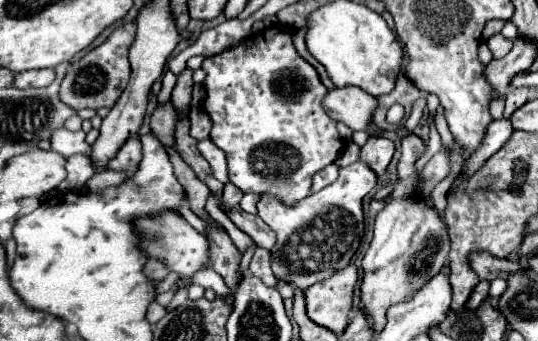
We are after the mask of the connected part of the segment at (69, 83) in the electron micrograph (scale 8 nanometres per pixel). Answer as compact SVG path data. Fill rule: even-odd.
M135 22L121 24L117 30L111 32L111 36L101 46L89 50L83 58L71 62L71 66L67 68L67 74L61 82L61 90L59 90L61 102L75 110L111 108L117 102L119 94L125 90L125 84L129 82L131 68L129 68L127 52L129 52L131 42L135 40L135 30L137 30Z

